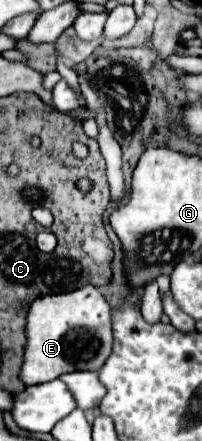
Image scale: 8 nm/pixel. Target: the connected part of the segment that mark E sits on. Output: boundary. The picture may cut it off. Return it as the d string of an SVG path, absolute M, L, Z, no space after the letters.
M96 286L38 296L28 308L24 332L26 350L18 374L24 384L42 384L74 370L100 370L112 350L110 306Z

